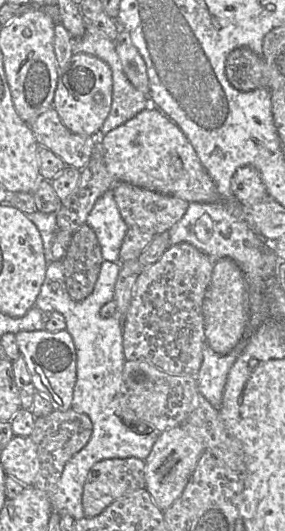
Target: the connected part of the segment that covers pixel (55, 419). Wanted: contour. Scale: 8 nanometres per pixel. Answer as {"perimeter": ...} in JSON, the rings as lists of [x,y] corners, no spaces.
{"perimeter":[[[72,408],[67,411],[54,410],[46,416],[35,418],[30,437],[37,446],[40,469],[32,486],[42,491],[53,490],[62,475],[65,464],[89,442],[92,433],[91,419]]]}

